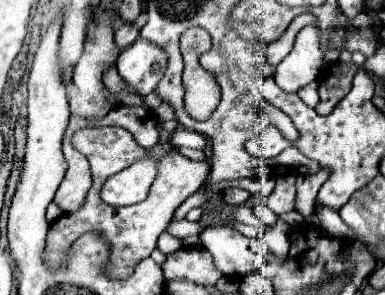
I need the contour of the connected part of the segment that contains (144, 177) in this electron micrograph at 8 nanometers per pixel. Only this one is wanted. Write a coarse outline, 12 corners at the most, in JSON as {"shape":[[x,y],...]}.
{"shape":[[169,144],[110,176],[100,198],[130,206],[150,192],[156,168]]}

